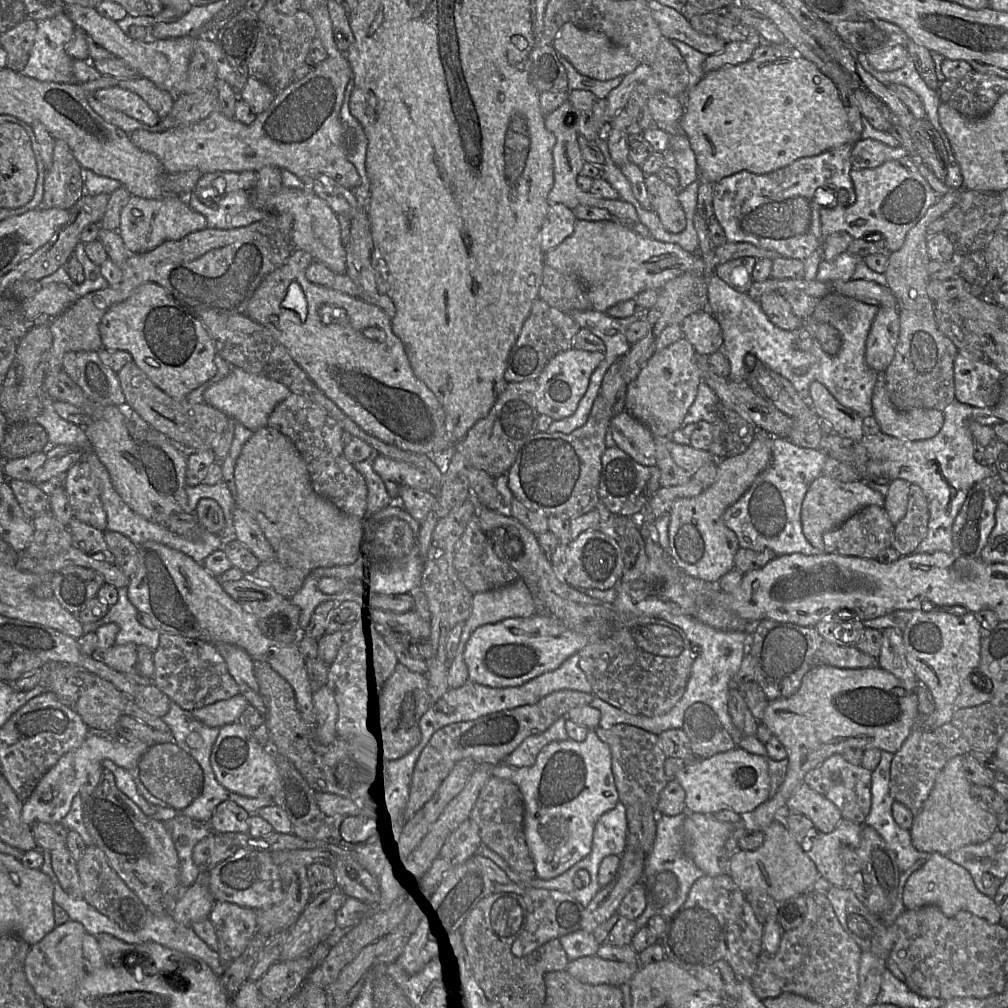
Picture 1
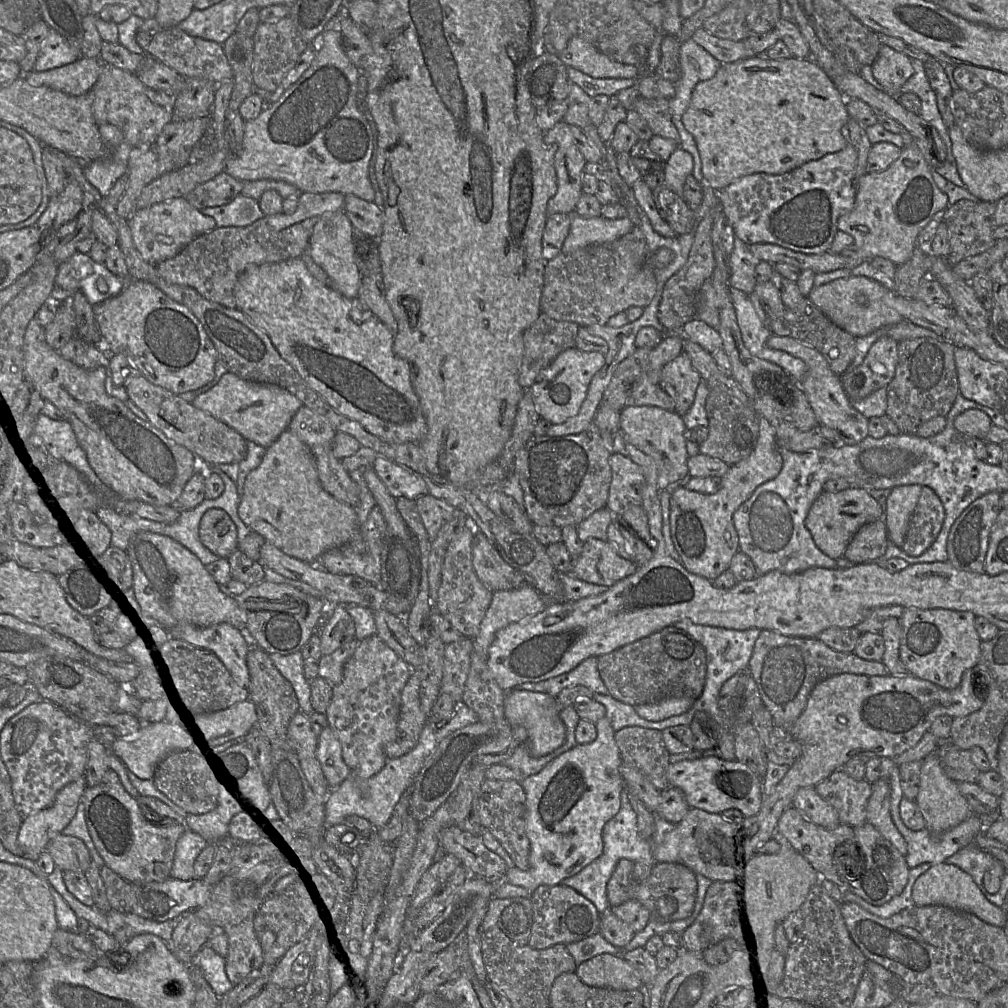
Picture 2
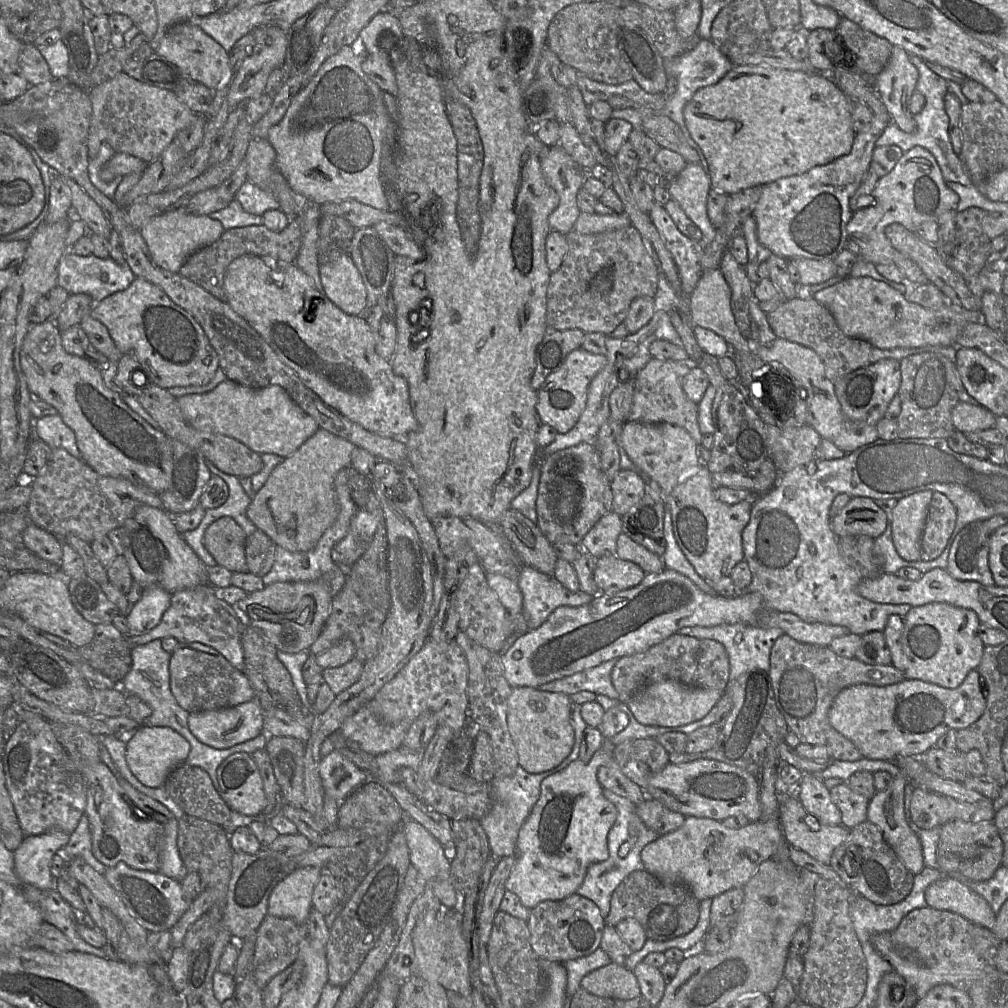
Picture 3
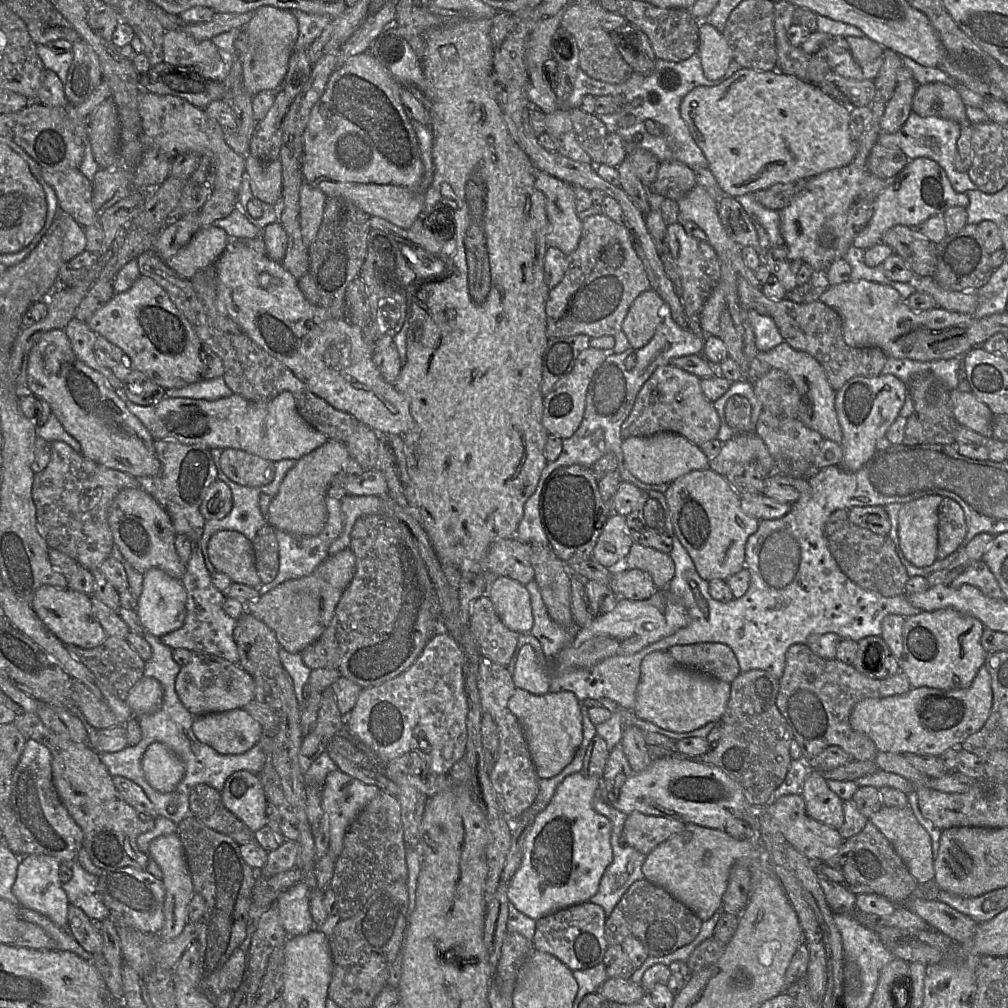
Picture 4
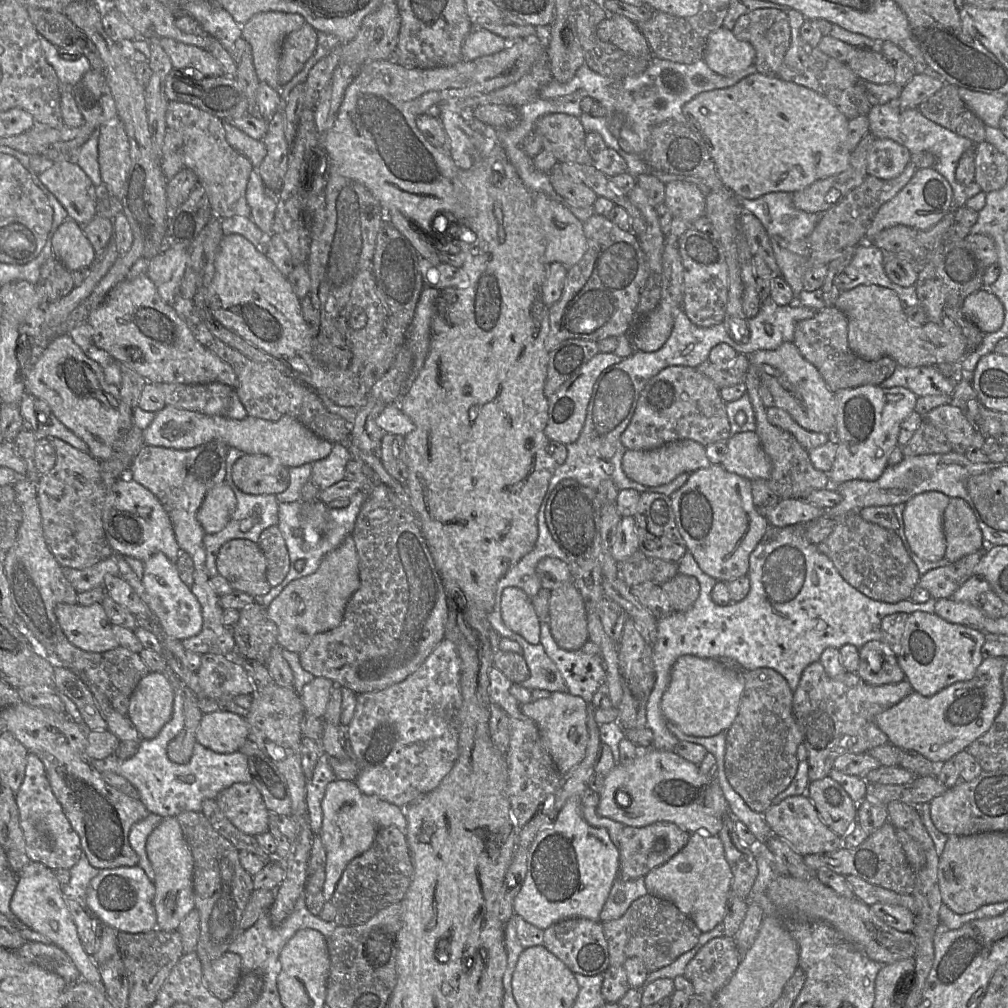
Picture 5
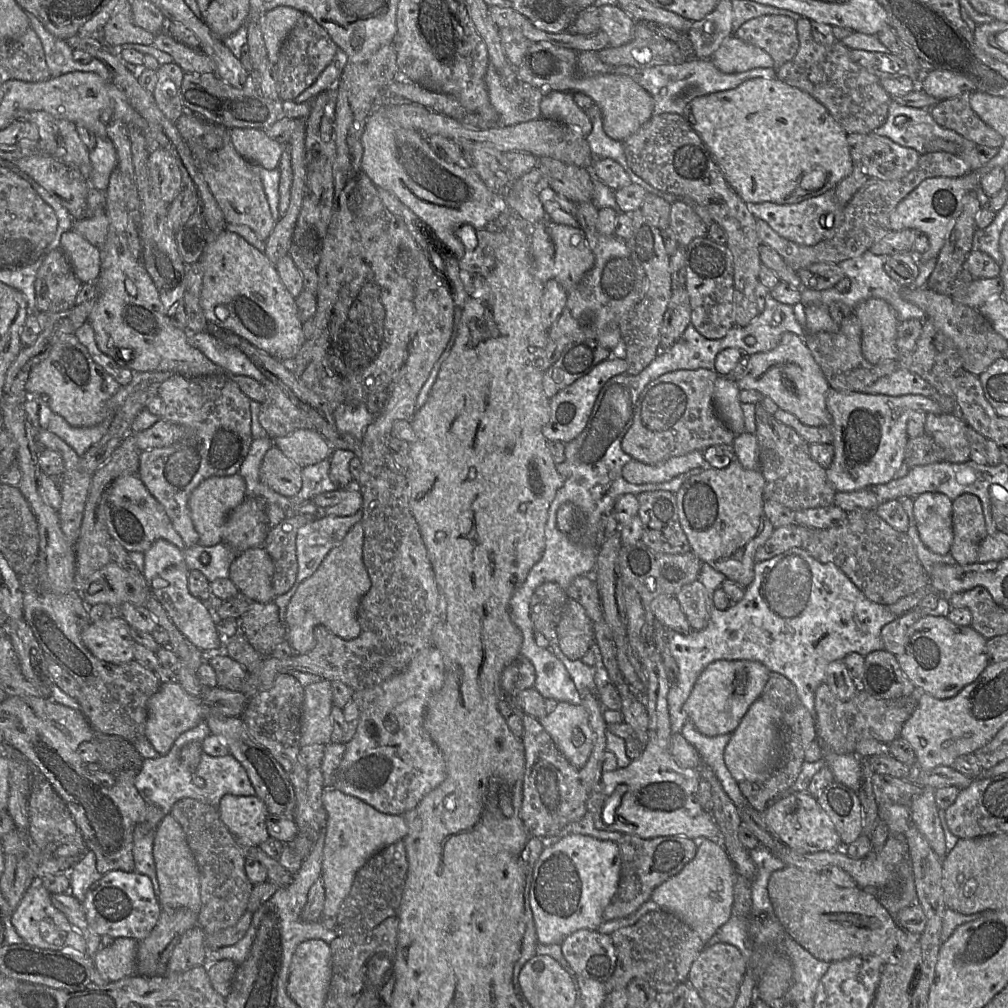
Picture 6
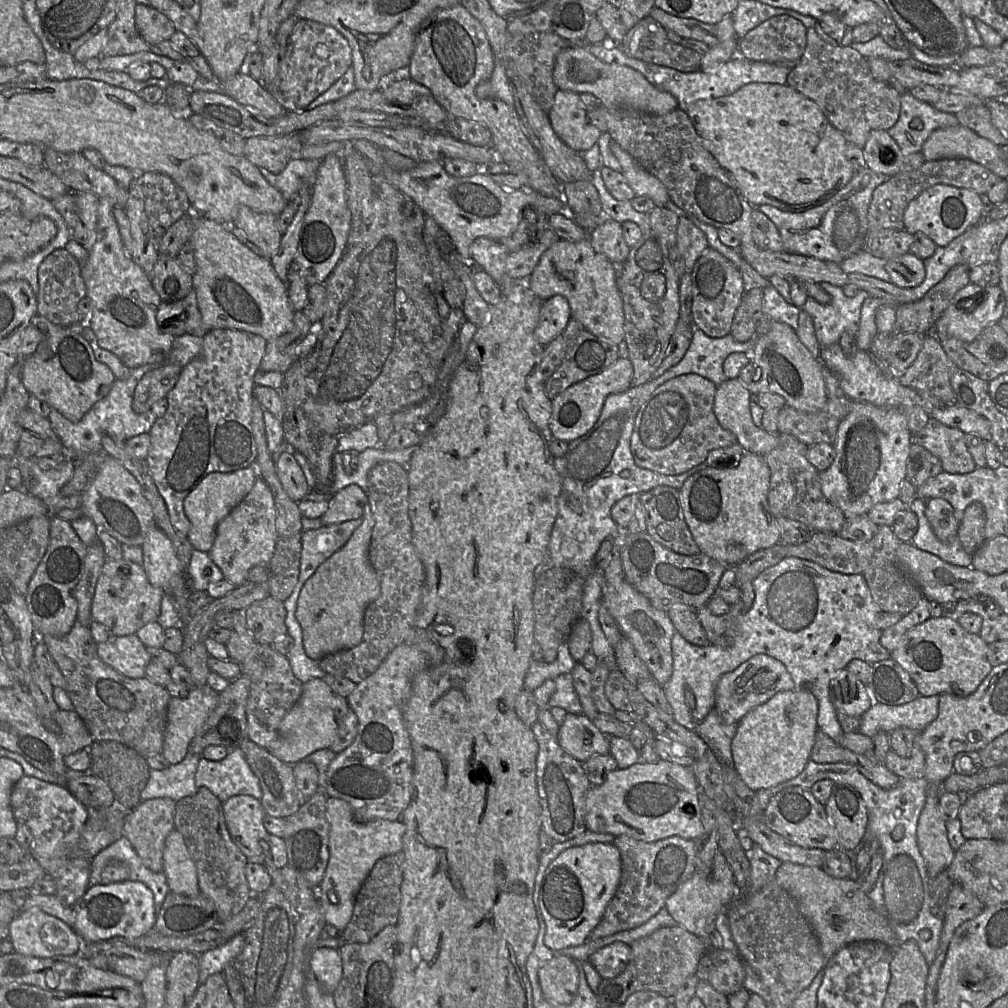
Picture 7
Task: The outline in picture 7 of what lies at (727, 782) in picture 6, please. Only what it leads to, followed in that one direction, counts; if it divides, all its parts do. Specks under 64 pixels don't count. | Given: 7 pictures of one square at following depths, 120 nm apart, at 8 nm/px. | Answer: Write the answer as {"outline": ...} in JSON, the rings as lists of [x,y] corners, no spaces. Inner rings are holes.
{"outline":[[[713,709],[705,719],[698,722],[695,732],[710,747],[721,764],[733,766],[731,744],[737,728],[738,723],[726,725]]]}

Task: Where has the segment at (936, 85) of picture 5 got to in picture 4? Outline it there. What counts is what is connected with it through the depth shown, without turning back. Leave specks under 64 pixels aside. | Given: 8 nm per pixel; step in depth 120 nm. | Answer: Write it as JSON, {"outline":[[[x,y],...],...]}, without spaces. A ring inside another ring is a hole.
{"outline":[[[914,79],[898,83],[881,119],[881,133],[895,133],[902,127],[912,112],[912,102],[918,86]]]}

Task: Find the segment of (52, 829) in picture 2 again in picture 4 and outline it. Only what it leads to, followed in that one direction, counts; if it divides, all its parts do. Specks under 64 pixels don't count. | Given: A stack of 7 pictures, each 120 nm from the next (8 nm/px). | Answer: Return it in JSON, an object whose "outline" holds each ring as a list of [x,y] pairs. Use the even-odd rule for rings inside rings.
{"outline":[[[30,854],[19,856],[12,893],[20,906],[39,912],[49,918],[55,925],[66,928],[68,926],[69,901],[62,883],[59,880],[59,867],[61,862],[51,856],[43,854]]]}

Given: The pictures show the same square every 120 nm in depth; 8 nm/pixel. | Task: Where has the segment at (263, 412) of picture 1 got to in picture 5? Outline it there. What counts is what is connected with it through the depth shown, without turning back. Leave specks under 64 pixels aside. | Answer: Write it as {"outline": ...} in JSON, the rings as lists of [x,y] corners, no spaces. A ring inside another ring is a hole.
{"outline":[[[169,405],[155,413],[153,421],[143,430],[143,439],[146,445],[174,449],[190,449],[212,440],[220,440],[244,453],[268,455],[287,467],[301,466],[323,459],[330,454],[333,447],[333,443],[318,436],[290,415],[283,415],[277,421],[249,415],[237,420],[222,415],[211,416],[178,409]]]}

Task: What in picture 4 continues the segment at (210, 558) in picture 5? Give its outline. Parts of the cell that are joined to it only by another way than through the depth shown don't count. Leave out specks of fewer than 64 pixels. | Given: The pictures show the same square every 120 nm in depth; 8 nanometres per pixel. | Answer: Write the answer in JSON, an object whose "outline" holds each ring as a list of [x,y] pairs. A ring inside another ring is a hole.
{"outline":[[[221,468],[217,469],[217,476],[231,489],[233,507],[225,518],[206,520],[205,522],[200,544],[205,565],[210,574],[214,573],[216,569],[209,558],[207,546],[214,533],[221,530],[235,530],[252,541],[258,530],[268,524],[266,516],[261,512],[259,505],[262,493],[260,488],[242,486],[231,481]]]}

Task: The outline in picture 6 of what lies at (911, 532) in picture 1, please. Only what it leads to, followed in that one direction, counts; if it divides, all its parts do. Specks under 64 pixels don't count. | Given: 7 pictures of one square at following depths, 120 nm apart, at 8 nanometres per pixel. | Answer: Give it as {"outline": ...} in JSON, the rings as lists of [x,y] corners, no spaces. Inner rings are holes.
{"outline":[[[963,494],[952,501],[952,525],[953,543],[950,554],[960,566],[976,563],[979,546],[987,536],[978,497]]]}

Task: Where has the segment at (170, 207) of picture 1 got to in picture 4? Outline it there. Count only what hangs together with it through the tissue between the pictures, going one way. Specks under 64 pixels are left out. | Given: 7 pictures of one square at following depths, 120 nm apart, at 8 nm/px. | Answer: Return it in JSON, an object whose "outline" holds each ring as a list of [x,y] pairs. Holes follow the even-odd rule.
{"outline":[[[213,225],[203,227],[175,255],[165,260],[165,263],[190,280],[198,271],[216,263],[230,243],[231,238],[222,228]]]}

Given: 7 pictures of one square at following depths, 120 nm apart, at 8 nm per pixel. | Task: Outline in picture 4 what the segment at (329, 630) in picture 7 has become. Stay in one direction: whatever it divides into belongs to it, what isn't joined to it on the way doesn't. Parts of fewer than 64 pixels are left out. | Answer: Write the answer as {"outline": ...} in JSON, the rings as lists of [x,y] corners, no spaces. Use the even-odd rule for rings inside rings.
{"outline":[[[351,548],[329,555],[309,575],[286,580],[264,595],[245,604],[245,611],[264,622],[276,634],[279,645],[290,653],[301,653],[329,626],[335,608],[356,568]]]}

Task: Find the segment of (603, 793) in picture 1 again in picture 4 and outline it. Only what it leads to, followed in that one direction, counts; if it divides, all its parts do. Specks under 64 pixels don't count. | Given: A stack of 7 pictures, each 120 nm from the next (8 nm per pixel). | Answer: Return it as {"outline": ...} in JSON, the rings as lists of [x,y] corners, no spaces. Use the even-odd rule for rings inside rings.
{"outline":[[[573,773],[557,786],[548,805],[536,815],[524,840],[521,863],[507,888],[509,902],[524,915],[538,920],[562,908],[590,901],[597,893],[600,880],[613,860],[611,822],[592,806],[600,786],[600,779]]]}

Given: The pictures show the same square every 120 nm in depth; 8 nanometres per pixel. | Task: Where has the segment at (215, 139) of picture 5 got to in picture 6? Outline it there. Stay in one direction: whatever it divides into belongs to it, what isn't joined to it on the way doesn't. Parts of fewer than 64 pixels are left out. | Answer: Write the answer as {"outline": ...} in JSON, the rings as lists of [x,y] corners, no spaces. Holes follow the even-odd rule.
{"outline":[[[229,134],[217,150],[219,161],[216,165],[203,166],[202,173],[227,223],[243,224],[266,242],[273,231],[276,220],[271,214],[267,197],[260,178],[260,167],[242,157],[232,145]]]}

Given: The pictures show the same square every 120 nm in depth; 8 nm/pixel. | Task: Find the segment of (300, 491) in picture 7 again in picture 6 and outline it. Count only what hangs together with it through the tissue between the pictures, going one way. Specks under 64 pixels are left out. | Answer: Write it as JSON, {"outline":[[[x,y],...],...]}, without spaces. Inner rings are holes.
{"outline":[[[276,446],[265,454],[260,466],[260,480],[287,498],[296,495],[302,486],[302,468]]]}

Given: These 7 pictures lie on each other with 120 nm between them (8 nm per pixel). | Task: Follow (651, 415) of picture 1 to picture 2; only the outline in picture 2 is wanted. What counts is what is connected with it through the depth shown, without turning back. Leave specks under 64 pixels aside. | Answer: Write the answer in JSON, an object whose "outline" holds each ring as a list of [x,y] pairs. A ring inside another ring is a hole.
{"outline":[[[683,351],[663,367],[660,386],[673,399],[675,413],[683,417],[690,410],[701,381],[690,357]]]}

